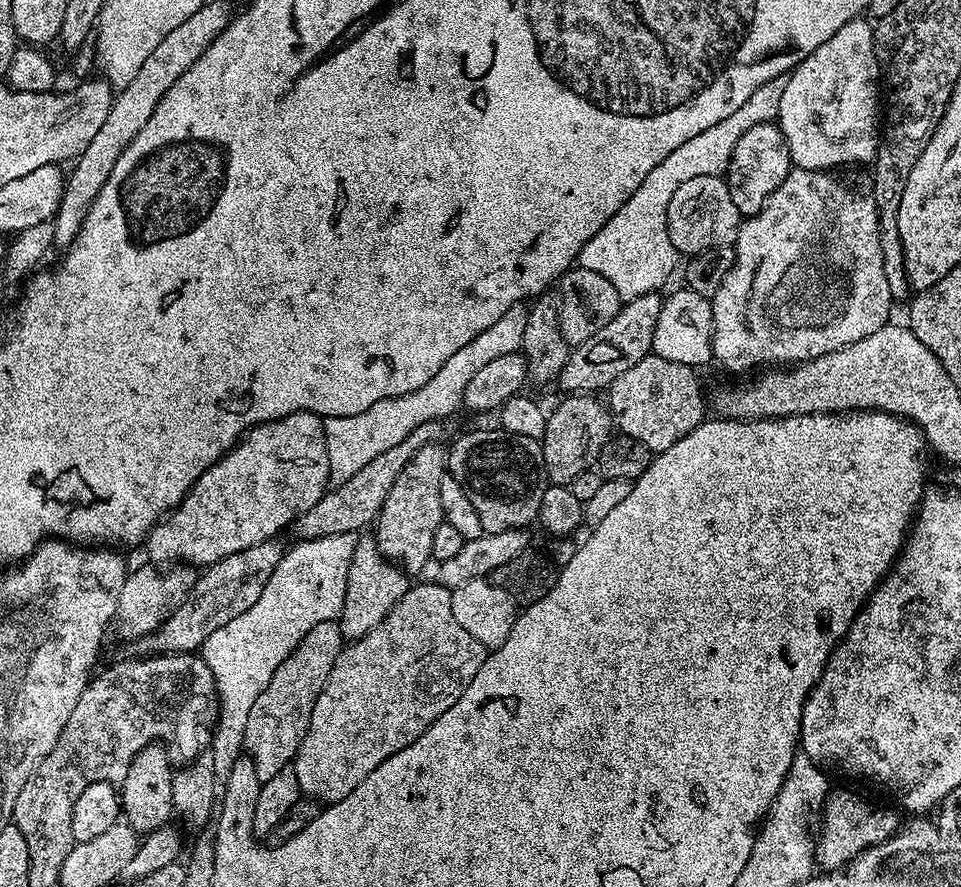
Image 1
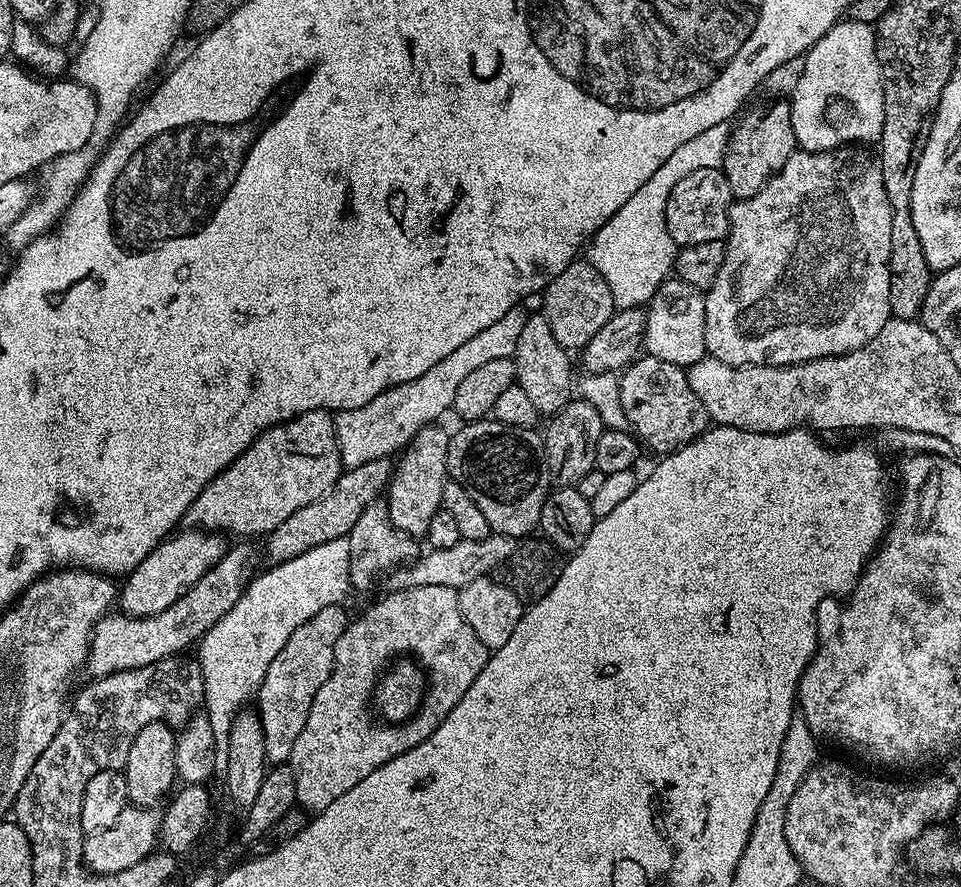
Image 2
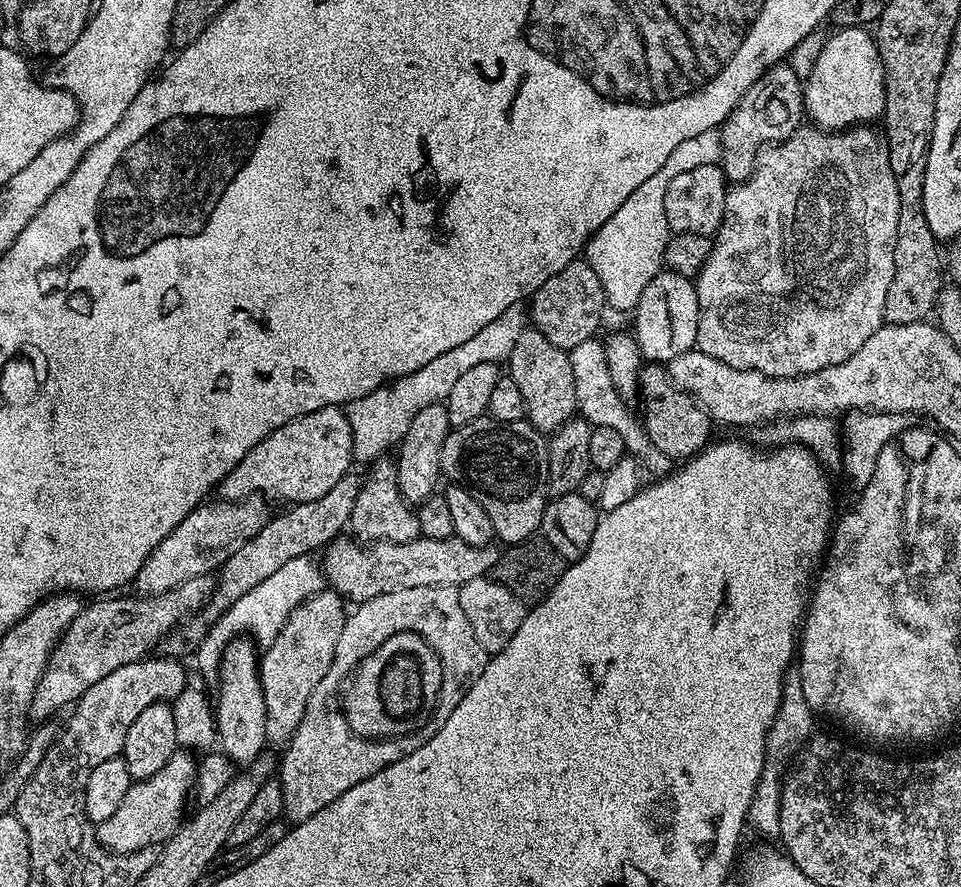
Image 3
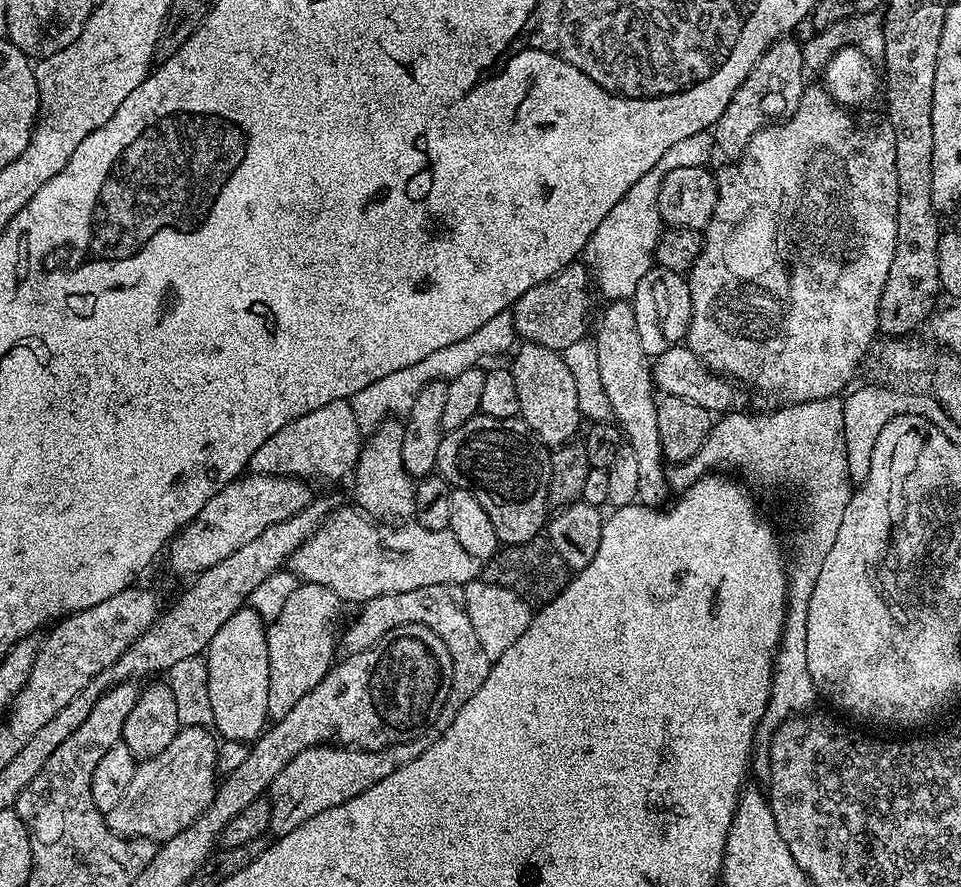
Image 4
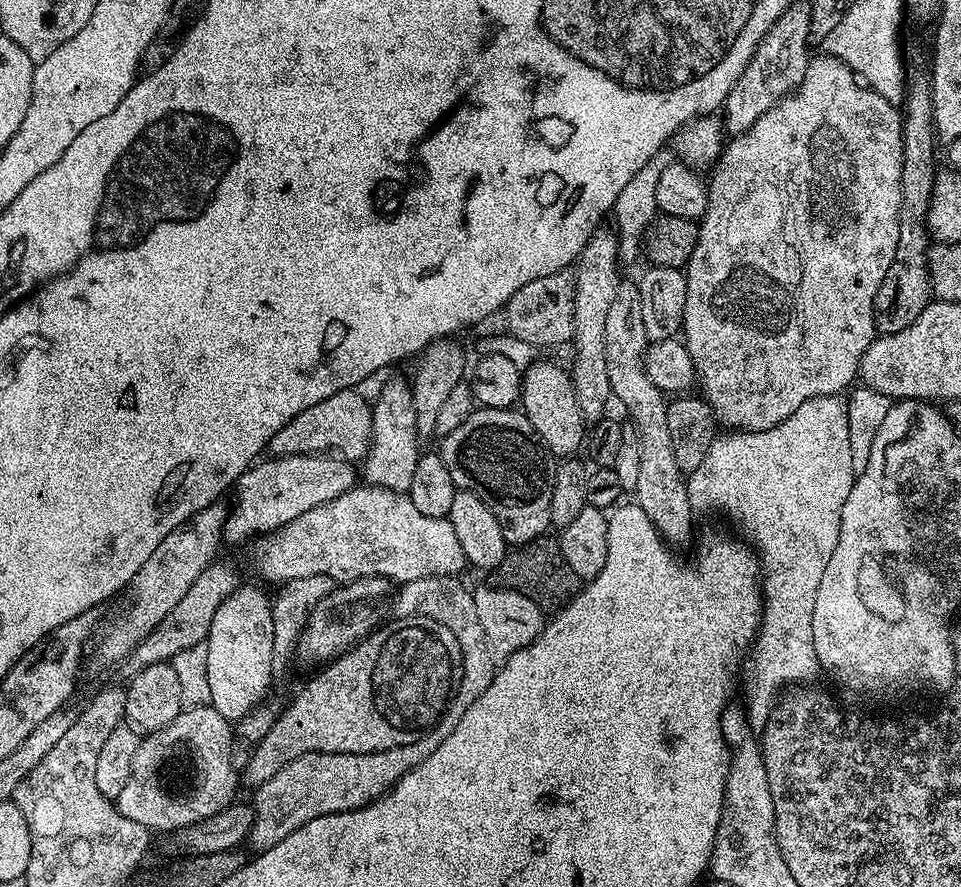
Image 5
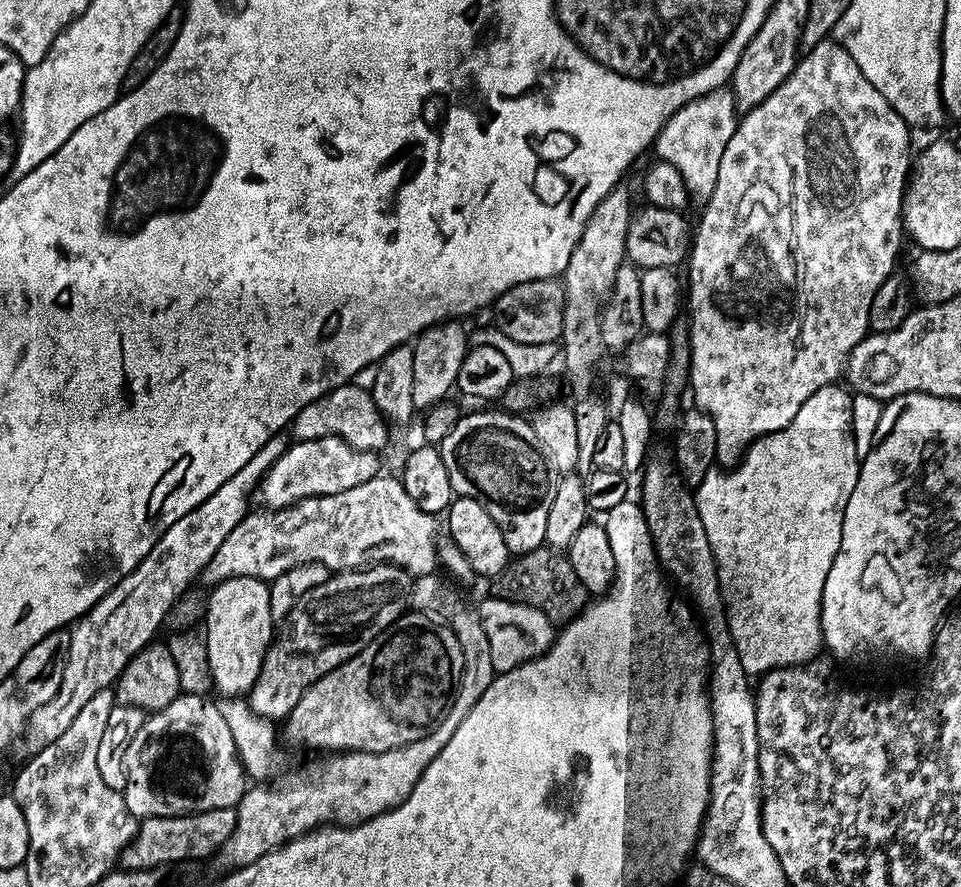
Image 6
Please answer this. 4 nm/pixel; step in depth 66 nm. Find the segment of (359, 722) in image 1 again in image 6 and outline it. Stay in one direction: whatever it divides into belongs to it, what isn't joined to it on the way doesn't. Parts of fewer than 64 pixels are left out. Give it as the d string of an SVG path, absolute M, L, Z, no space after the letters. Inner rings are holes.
M433 574L415 577L410 588L411 607L419 615L445 624L458 638L458 646L462 646L464 665L460 683L456 685L456 691L439 722L426 735L418 738L418 742L410 742L401 748L385 752L343 751L339 754L324 754L321 760L294 773L285 784L273 783L269 786L260 782L249 787L235 807L234 834L226 838L218 851L218 859L224 870L244 870L251 864L258 864L263 856L273 855L283 849L280 848L283 844L299 836L307 837L318 828L361 824L372 816L395 808L407 798L418 778L422 778L426 766L430 766L441 750L452 743L466 714L474 710L478 698L486 694L486 688L498 674L490 658L490 642L486 639L486 630L482 630L479 611L464 601L464 592L455 583L441 576Z

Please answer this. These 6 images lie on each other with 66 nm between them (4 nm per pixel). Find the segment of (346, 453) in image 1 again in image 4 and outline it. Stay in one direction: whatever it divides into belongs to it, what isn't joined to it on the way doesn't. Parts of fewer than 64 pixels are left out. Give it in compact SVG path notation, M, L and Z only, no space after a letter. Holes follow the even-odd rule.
M511 311L494 314L494 318L490 318L490 322L486 322L484 325L478 326L478 330L474 330L474 334L470 334L470 338L462 338L462 342L454 342L454 346L445 346L435 354L430 354L430 358L422 358L422 362L414 362L414 366L394 370L394 374L386 374L386 378L378 378L378 382L370 382L370 386L366 386L366 390L358 390L358 394L354 394L350 398L361 433L371 434L377 426L393 414L407 414L426 385L453 380L455 376L462 374L462 370L477 367L484 362L480 360L506 351L513 343L512 348L517 340Z

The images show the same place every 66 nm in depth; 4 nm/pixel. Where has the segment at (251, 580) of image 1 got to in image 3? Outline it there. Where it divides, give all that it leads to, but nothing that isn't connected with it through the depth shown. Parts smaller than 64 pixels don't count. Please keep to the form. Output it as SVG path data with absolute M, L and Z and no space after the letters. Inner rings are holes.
M209 574L186 582L180 588L172 588L160 596L143 594L112 594L107 598L96 598L92 605L81 607L78 618L68 627L52 657L48 659L46 670L34 690L30 716L33 721L44 722L59 708L67 709L75 705L94 682L102 682L106 674L114 674L130 662L138 662L149 655L156 643L171 636L189 616L199 613L216 591L217 577Z

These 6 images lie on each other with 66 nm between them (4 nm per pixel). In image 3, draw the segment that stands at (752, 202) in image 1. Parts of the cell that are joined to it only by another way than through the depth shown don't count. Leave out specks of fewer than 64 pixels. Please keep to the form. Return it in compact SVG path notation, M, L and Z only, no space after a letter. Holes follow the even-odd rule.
M791 63L772 65L764 72L746 94L734 106L718 131L720 133L720 163L724 179L741 184L756 169L756 160L765 148L790 138L805 119L804 85L802 78L794 74Z

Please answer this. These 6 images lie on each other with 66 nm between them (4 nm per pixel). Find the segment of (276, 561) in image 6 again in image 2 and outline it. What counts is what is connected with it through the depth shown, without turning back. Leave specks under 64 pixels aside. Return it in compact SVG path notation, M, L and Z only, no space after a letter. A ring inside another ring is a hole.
M491 535L481 540L461 540L454 546L446 546L446 550L431 549L427 554L421 555L415 562L401 567L395 573L391 587L413 588L414 586L450 586L457 590L464 588L483 576L492 576L514 554L517 541L510 536ZM421 559L421 560L420 560ZM420 560L420 561L419 561ZM412 564L412 565L411 565ZM409 567L409 568L408 568ZM401 571L401 572L400 572ZM400 572L400 573L399 573Z

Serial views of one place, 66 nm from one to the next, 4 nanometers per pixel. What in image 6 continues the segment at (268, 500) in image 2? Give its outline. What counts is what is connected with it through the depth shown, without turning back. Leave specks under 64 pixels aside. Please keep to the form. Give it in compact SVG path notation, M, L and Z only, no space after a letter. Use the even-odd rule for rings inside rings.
M356 382L343 384L330 390L322 398L310 402L310 406L306 406L292 419L291 435L296 440L317 440L323 436L337 436L360 450L380 450L388 440L389 425L378 410L371 391L367 387L359 388L358 385Z

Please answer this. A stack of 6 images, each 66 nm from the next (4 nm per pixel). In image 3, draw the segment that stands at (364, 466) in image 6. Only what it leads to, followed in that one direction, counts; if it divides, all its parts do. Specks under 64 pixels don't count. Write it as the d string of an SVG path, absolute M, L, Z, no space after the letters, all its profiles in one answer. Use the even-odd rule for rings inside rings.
M257 494L248 496L245 500L227 501L217 499L217 504L205 502L199 508L195 508L158 546L154 546L154 554L146 558L142 570L138 570L134 581L137 593L145 596L160 596L172 588L180 588L186 582L190 582L199 576L215 573L224 567L225 562L234 554L234 550L242 550L262 526L270 518L269 501Z

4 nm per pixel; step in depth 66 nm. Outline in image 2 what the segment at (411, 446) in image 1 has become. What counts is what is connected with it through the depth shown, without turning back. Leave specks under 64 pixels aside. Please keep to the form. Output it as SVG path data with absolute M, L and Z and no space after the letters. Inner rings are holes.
M375 460L366 462L363 466L354 466L341 471L334 486L330 486L330 490L326 490L322 498L314 498L314 502L302 506L302 510L294 510L294 514L290 514L286 522L274 526L274 530L268 533L263 541L264 552L268 555L267 563L274 565L290 562L290 558L298 558L298 554L306 554L306 550L314 550L314 546L322 546L322 542L334 542L334 538L347 537L348 532L354 530L354 522L362 518L362 510L366 510L366 506L375 504L381 499L382 493L387 489L388 481L392 479L392 470L393 465L388 460Z

